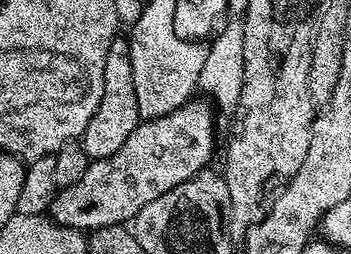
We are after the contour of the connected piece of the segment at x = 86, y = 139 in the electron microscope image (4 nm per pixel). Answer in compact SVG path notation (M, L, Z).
M118 37L111 41L111 49L107 49L107 62L103 68L103 97L99 97L99 105L87 121L87 129L80 137L80 145L87 153L90 161L111 157L123 146L123 141L135 133L138 123L142 122L139 113L139 101L135 101L135 76L131 73L131 49L129 40Z

